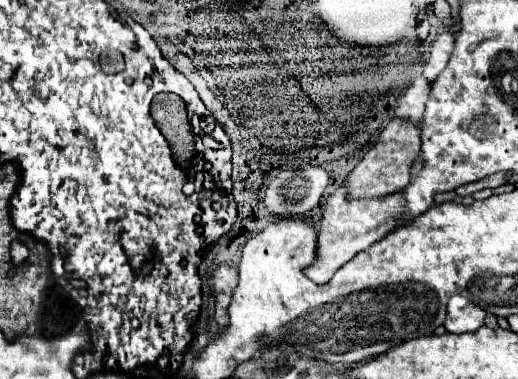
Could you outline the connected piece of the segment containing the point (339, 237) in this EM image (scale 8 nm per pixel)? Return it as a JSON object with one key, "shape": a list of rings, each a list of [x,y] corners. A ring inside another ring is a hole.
{"shape":[[[337,188],[325,202],[323,218],[317,226],[317,254],[311,266],[303,272],[315,284],[325,284],[333,278],[333,274],[349,262],[357,252],[369,248],[373,242],[381,240],[395,226],[395,218],[403,212],[403,198],[397,194],[385,198],[369,198],[369,200],[349,200],[345,188]]]}

